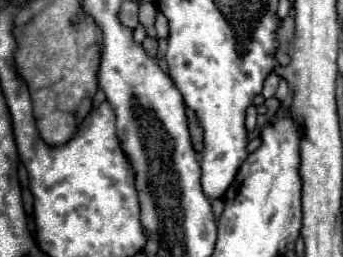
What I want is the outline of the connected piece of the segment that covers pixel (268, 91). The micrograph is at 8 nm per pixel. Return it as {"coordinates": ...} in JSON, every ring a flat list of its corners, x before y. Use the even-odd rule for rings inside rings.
{"coordinates":[[272,72,266,82,264,82,264,88,262,88,262,96,264,98,272,98,276,94,276,88,278,88,278,82,280,82,280,76,276,72]]}

